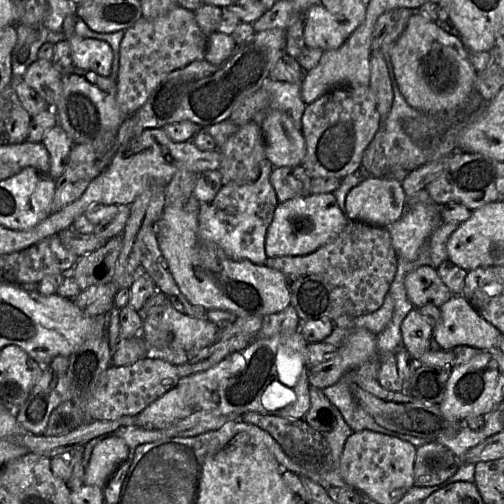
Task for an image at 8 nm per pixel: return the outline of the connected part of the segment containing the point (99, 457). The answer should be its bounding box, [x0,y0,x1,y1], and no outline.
[84,435,130,488]

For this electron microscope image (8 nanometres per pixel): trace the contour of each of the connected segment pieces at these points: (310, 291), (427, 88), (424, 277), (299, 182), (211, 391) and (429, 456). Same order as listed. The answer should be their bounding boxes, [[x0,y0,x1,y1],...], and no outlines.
[[265,220,397,321],[391,11,478,115],[405,265,454,307],[271,166,312,203],[176,331,311,419],[414,441,460,485]]

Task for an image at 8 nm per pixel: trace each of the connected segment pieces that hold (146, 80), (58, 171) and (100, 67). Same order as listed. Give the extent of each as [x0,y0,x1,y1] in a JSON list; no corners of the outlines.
[[116,5,207,118],[41,124,74,180],[68,35,113,76]]

